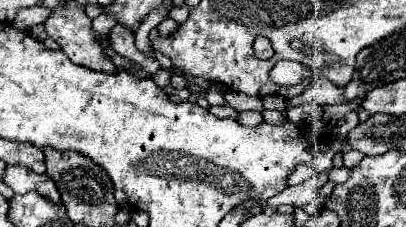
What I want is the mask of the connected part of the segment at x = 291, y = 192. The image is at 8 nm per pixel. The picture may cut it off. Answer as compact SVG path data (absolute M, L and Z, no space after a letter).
M317 172L311 180L297 184L297 186L289 186L283 192L279 192L277 196L269 198L267 204L271 208L277 208L281 204L291 204L291 206L305 206L309 202L313 202L317 198L317 190L327 182L327 172Z

